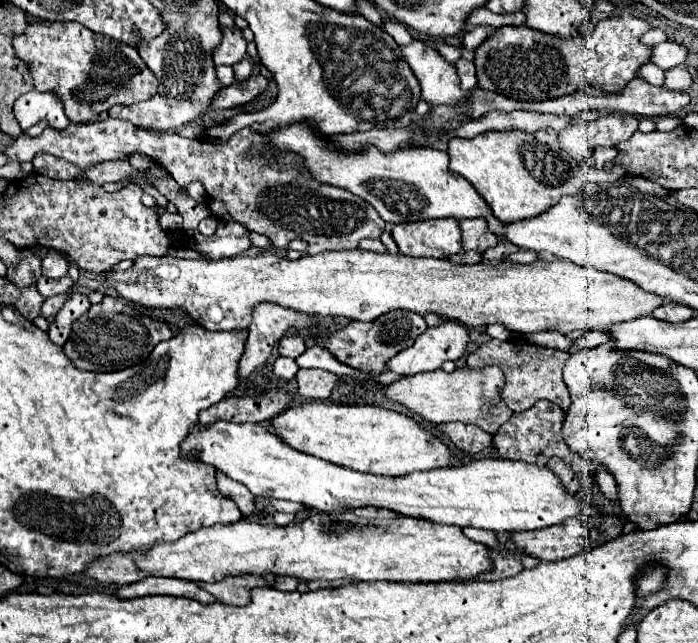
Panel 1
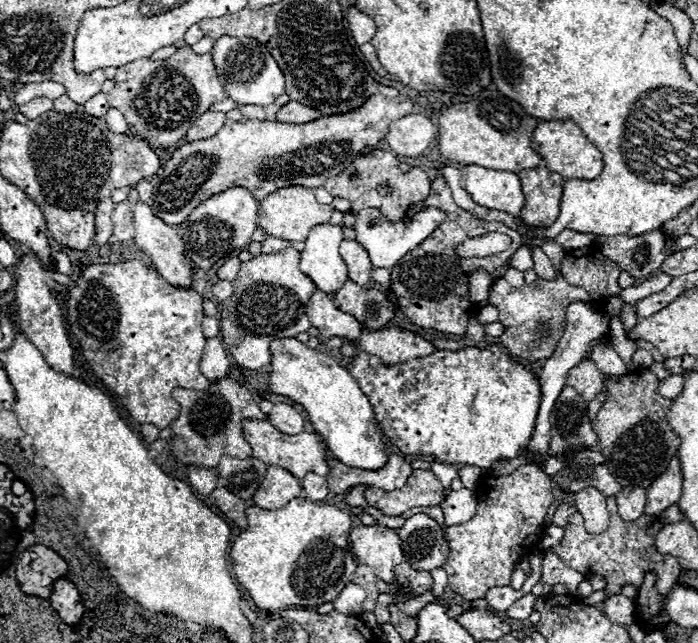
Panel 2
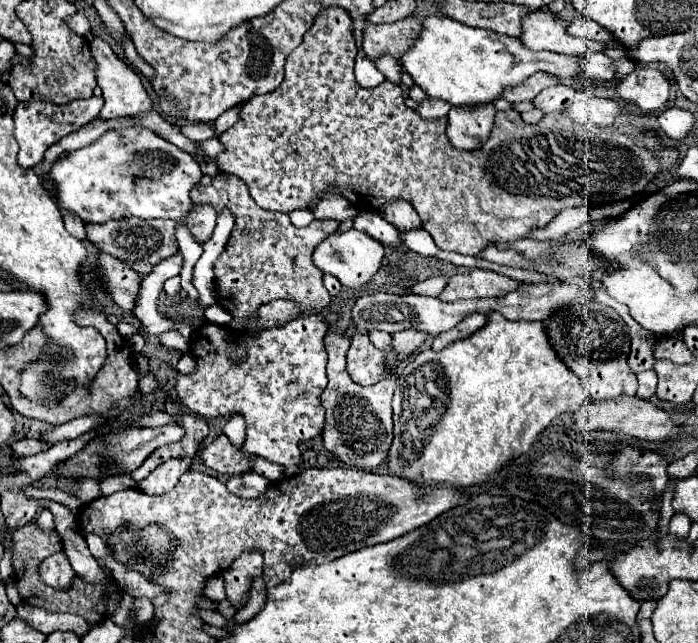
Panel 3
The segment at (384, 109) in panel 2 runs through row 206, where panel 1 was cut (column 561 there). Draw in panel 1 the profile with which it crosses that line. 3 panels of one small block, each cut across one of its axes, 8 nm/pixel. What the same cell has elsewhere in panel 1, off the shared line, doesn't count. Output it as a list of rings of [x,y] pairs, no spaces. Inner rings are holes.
[[[490,130],[474,138],[450,138],[446,152],[450,156],[450,170],[472,182],[500,222],[516,222],[538,216],[564,194],[578,194],[592,178],[598,178],[598,184],[610,184],[616,178],[622,178],[622,168],[618,166],[610,170],[582,170],[564,150],[558,150],[556,144],[542,144],[534,138],[534,134],[518,130]]]

